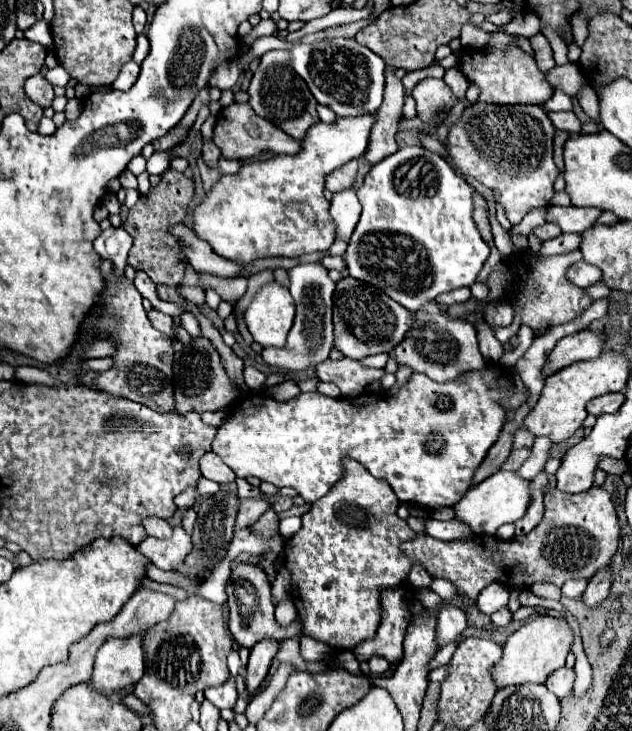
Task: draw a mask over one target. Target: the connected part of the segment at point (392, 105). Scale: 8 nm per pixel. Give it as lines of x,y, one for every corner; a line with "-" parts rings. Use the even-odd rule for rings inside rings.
387,68
385,72
387,86
383,95
383,104
376,112
376,121
370,132
369,146
365,158
371,164
387,158
397,151
397,142
394,138
398,132
397,122
402,117
402,108
405,102
405,88
401,80
393,76
393,70

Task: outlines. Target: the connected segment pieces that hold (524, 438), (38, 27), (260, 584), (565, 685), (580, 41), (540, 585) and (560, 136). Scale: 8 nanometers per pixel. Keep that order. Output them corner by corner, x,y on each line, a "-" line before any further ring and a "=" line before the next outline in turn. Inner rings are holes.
519,428
519,430
515,432
515,438
513,438
513,448
533,446
533,440
535,440
535,436
533,436
529,430
525,430
525,428
=
39,20
39,24
35,24
35,26
31,26
31,28
25,32
25,38
43,44
47,50
53,48
53,36
51,36
51,30
49,30
49,26
47,26
43,20
=
239,564
233,572
231,572
231,580
227,584
227,606
229,606
229,632
233,636
233,640
239,646
245,648
253,648
257,642
261,642
263,638
291,638
299,634
299,626
291,624
287,628
277,626
273,612
273,600
271,600
271,582
267,580
267,574
259,568
259,566
251,566
251,564
=
559,668
553,674
549,674
549,678
545,680
545,686
557,696
557,698
565,698
571,690
573,690
573,678
575,672
571,668
=
581,12
573,16
571,20
573,41
578,45
582,46
587,39
588,29
587,29
587,20
585,15
=
535,582
529,590
535,596
545,596
545,598
551,598
551,600
559,600
561,598
561,588
555,586
555,584
549,584
549,582
=
561,130
555,132
555,142
553,142
553,146
555,146
555,164
561,172
563,172
563,144
565,144
567,138
569,138
567,132
561,132

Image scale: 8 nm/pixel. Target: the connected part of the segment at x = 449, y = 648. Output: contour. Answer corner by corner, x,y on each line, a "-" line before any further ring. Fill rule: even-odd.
459,635
455,641
447,644
442,649
440,649
440,651
437,652
437,654
435,655
435,658
433,658
433,660
431,660
429,664
431,670
437,669
441,666
448,664
454,651
456,650
456,648
458,647
462,640
463,640
462,635

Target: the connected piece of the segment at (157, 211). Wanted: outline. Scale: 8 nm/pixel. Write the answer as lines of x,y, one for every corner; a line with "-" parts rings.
167,170
157,186
151,188
147,196
141,196
139,202
129,210
127,220
123,222
123,228
133,236
133,248
129,252
129,264
135,270
145,270
147,276
155,284
167,284
167,286
179,286
185,276
187,256
183,252
183,246
179,244
179,238
175,238
169,232
169,226
183,224
187,216
187,208
195,196
195,184
191,178
187,178
181,172

